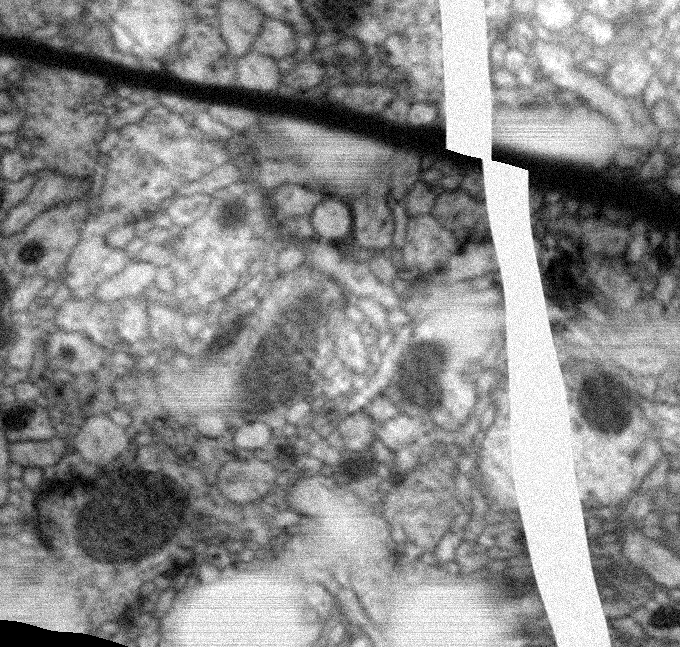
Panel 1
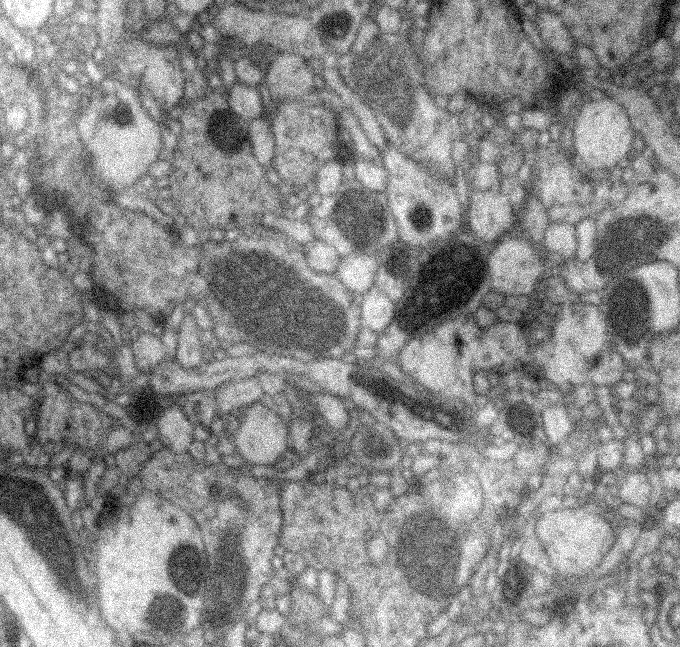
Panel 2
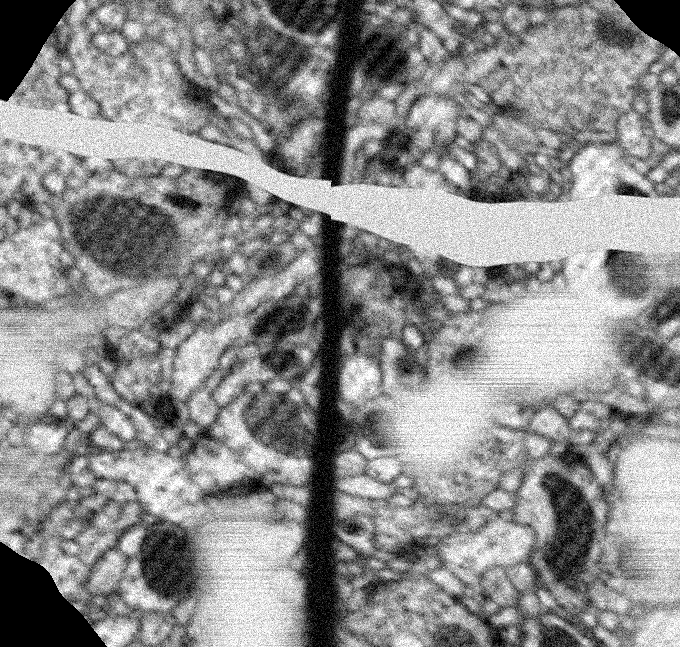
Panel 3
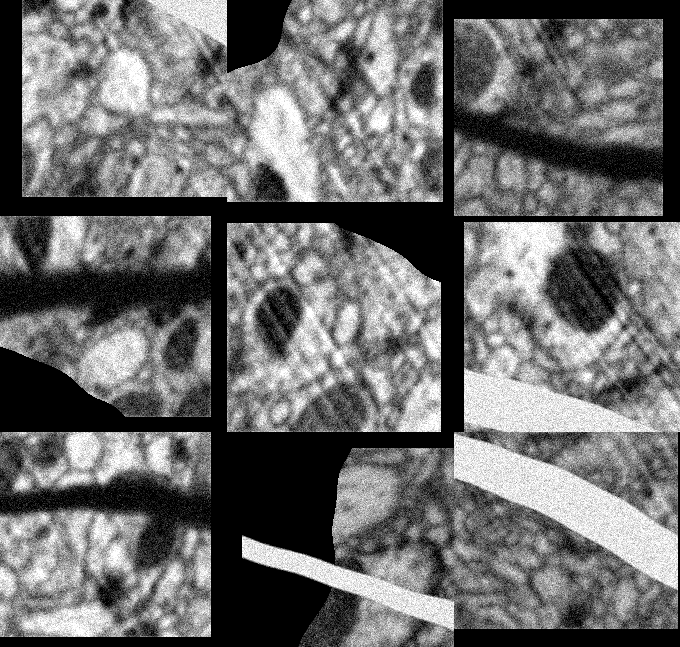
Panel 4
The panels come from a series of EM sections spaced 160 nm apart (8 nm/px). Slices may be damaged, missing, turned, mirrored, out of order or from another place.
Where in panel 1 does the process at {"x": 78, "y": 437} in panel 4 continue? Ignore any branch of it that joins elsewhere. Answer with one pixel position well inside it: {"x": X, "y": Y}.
{"x": 292, "y": 200}

